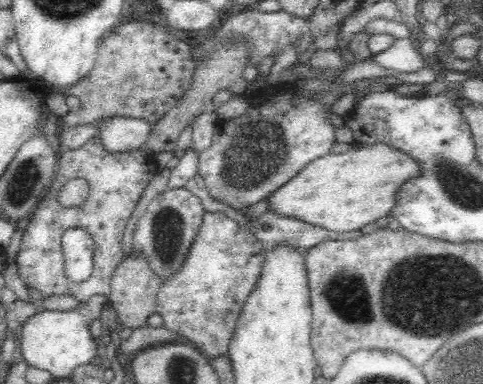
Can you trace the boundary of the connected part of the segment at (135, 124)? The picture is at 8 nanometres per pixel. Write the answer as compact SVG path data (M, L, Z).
M107 118L99 125L100 143L112 155L139 149L147 142L152 125L143 119Z

